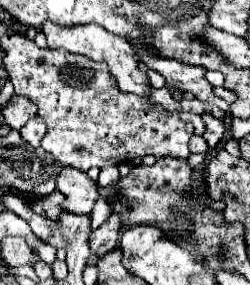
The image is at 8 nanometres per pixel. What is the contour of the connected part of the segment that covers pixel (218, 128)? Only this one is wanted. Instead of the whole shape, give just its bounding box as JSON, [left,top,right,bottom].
[201,113,227,147]

